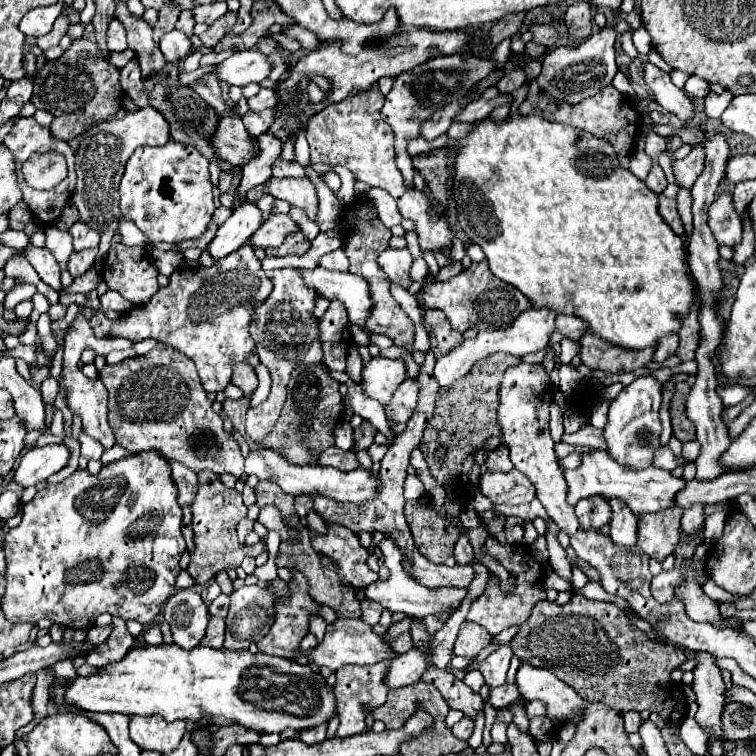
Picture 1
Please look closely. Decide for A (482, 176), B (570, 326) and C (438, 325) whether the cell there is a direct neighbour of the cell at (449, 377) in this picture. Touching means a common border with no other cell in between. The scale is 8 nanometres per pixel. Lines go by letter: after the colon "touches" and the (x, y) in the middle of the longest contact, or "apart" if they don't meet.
A: touches (547, 308)
B: touches (555, 322)
C: touches (450, 350)

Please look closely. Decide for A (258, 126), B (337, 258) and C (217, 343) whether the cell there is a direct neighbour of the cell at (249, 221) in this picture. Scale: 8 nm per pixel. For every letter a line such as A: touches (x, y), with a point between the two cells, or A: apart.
A: apart
B: apart
C: touches (231, 251)

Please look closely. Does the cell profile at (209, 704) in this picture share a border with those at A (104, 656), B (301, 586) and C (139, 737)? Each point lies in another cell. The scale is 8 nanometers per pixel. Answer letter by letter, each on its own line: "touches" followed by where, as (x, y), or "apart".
A: touches (116, 660)
B: touches (283, 657)
C: touches (164, 718)

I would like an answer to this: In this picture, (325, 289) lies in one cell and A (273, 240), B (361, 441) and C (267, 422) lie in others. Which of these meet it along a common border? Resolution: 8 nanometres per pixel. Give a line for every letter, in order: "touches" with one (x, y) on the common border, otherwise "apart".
A: apart
B: apart
C: touches (306, 283)

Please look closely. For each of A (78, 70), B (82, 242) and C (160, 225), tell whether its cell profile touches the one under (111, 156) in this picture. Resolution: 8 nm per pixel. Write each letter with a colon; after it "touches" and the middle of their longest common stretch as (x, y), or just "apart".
A: touches (96, 123)
B: touches (92, 229)
C: touches (124, 170)

